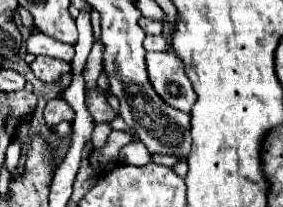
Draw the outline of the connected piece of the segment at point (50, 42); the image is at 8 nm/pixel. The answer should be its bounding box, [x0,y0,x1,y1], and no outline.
[26,31,74,61]

